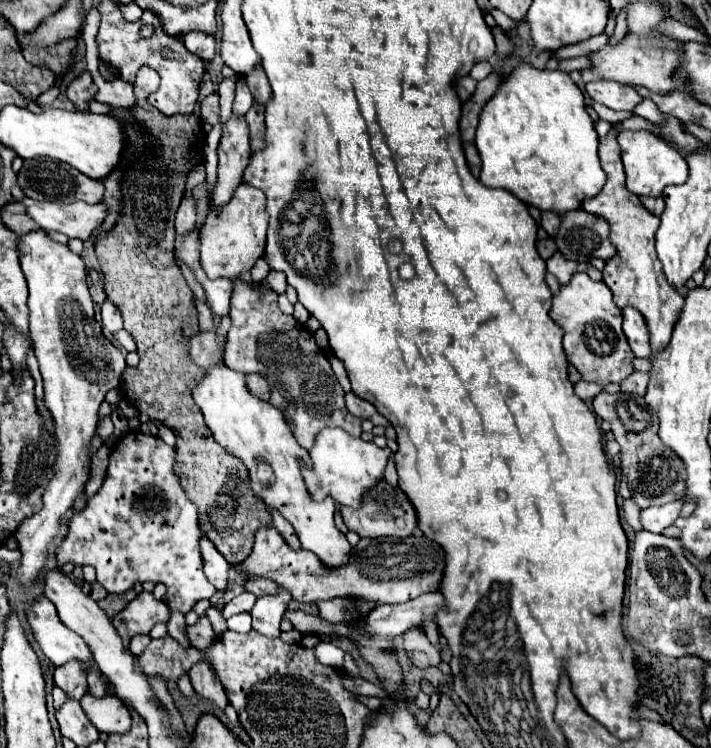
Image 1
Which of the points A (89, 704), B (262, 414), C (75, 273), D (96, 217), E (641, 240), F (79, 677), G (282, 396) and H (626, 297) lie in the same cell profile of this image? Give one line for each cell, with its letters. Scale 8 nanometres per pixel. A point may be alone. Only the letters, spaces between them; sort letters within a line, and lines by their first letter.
A
B
C
D
E H
F
G

